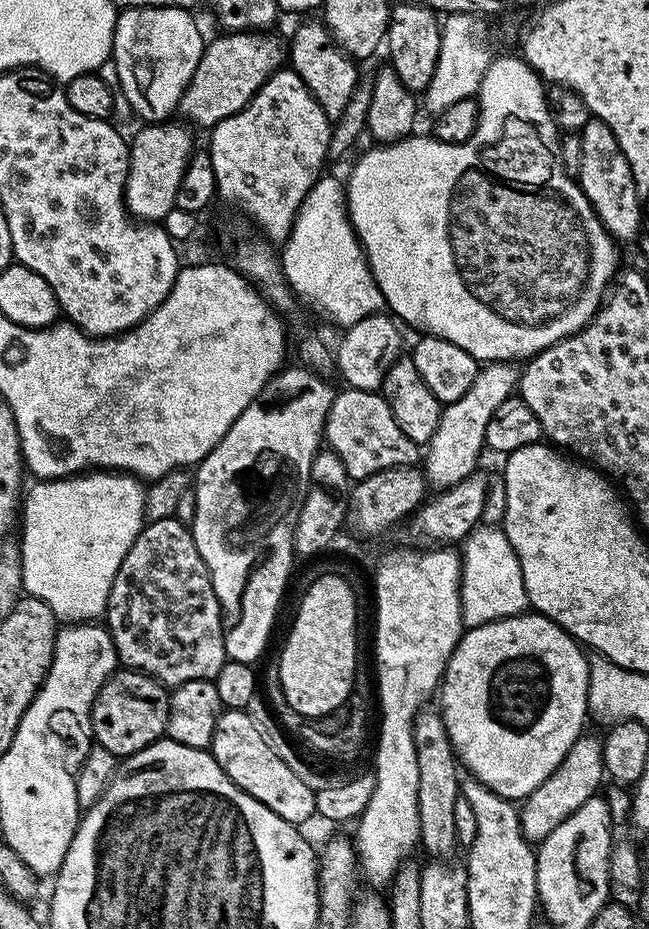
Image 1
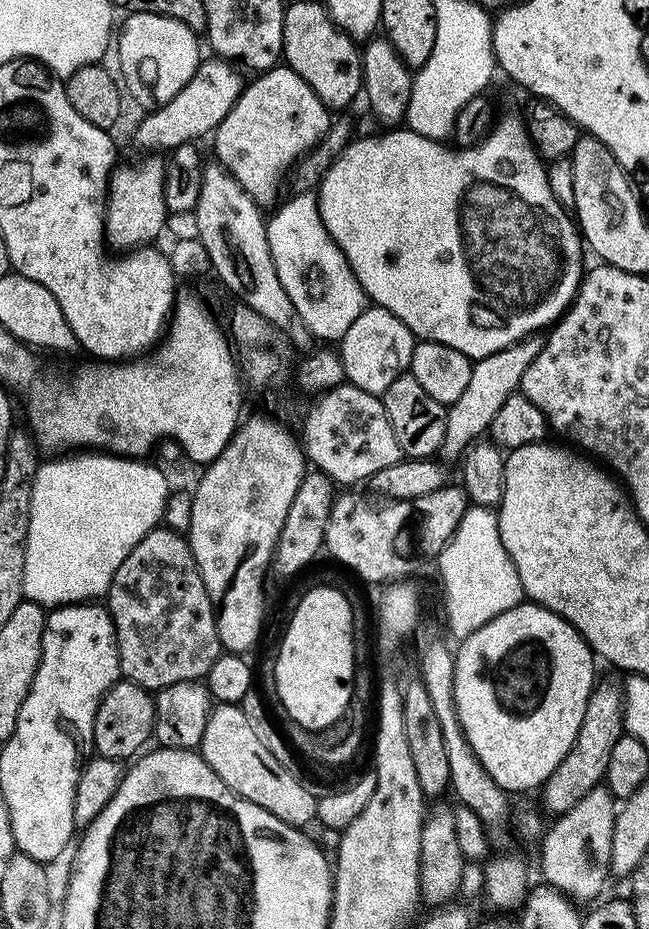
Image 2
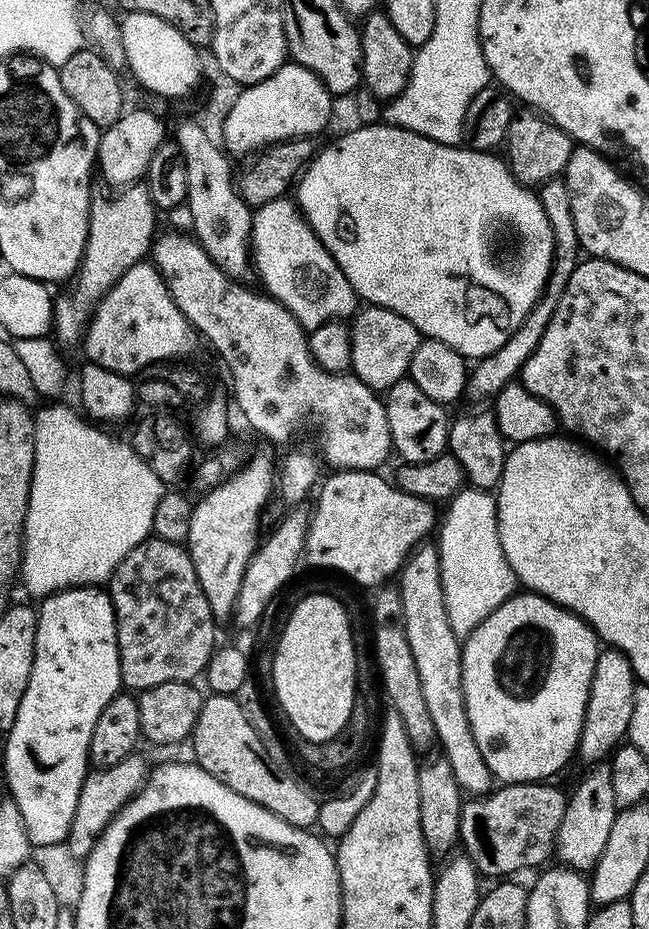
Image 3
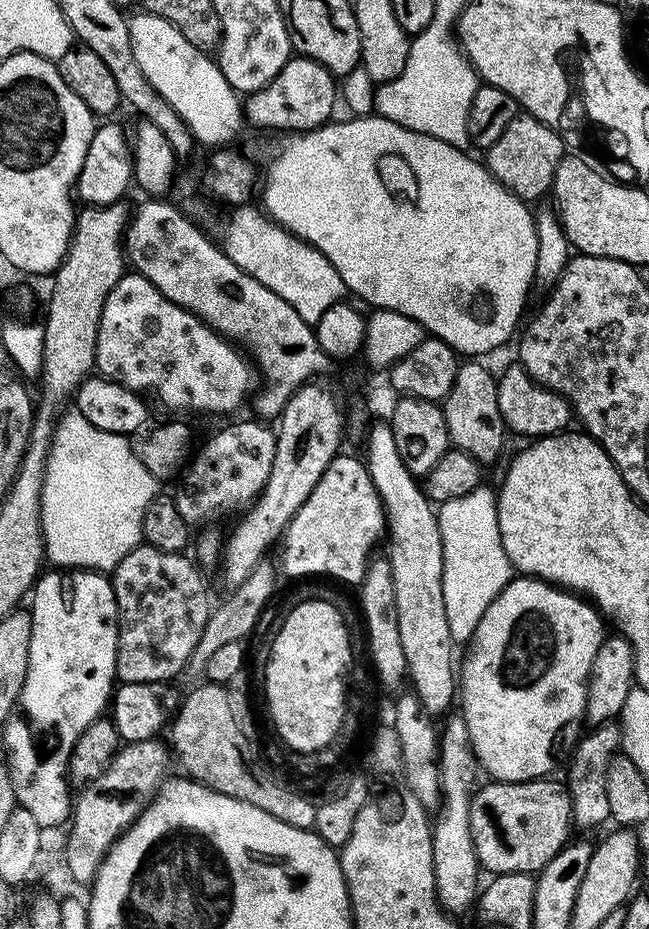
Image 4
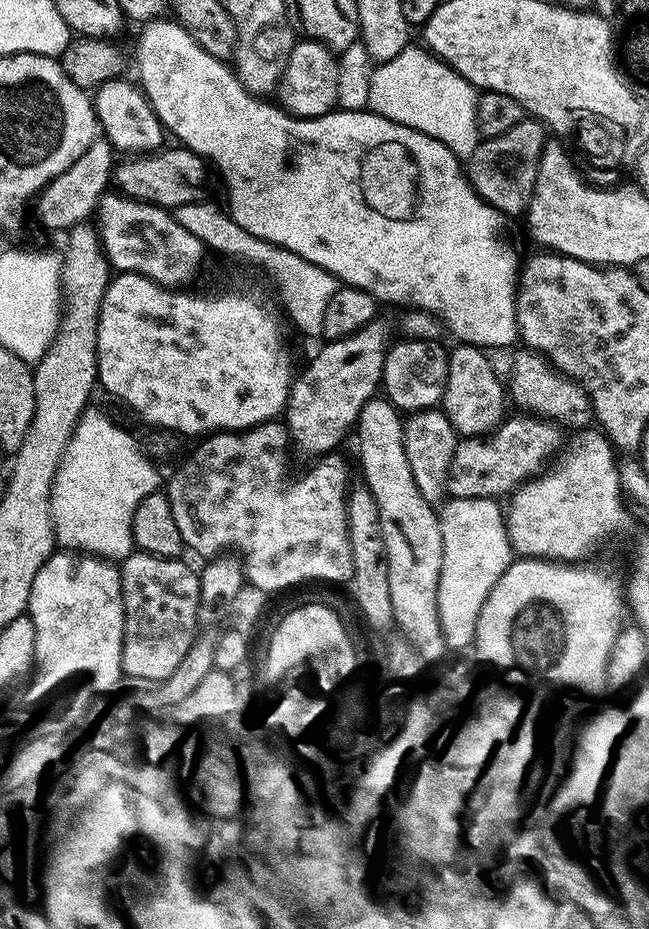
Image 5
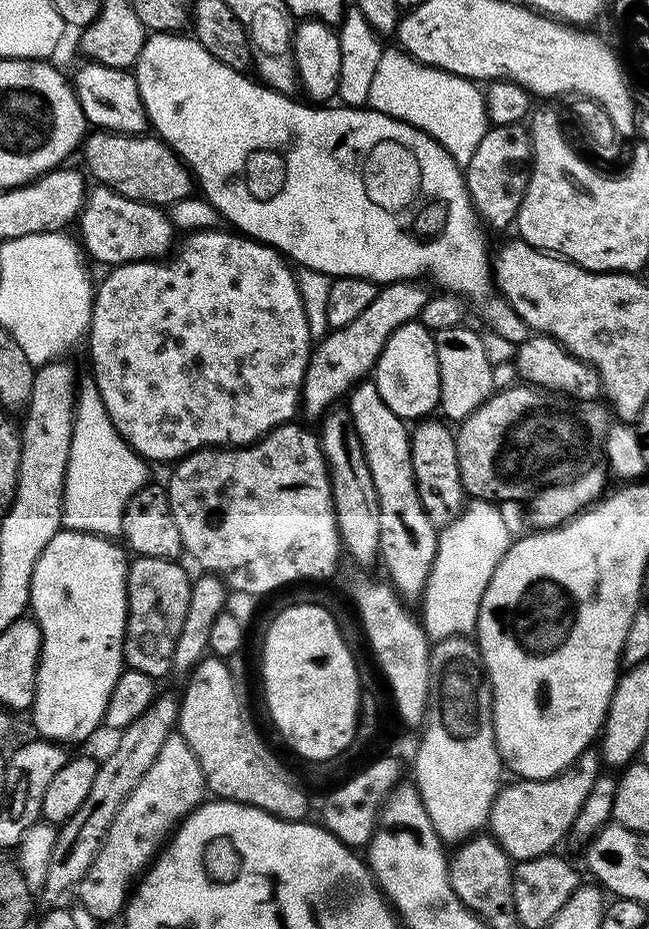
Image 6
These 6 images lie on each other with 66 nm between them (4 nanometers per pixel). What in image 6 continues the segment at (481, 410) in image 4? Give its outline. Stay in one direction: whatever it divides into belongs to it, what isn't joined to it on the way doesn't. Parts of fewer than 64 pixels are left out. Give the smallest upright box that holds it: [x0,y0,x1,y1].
[433,324,495,422]

